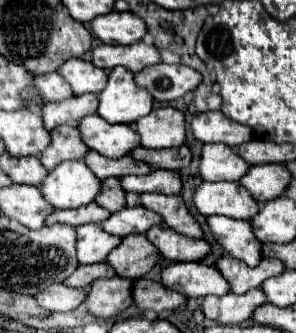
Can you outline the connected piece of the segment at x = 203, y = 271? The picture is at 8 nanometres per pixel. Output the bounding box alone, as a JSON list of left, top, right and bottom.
[161,263,229,299]

